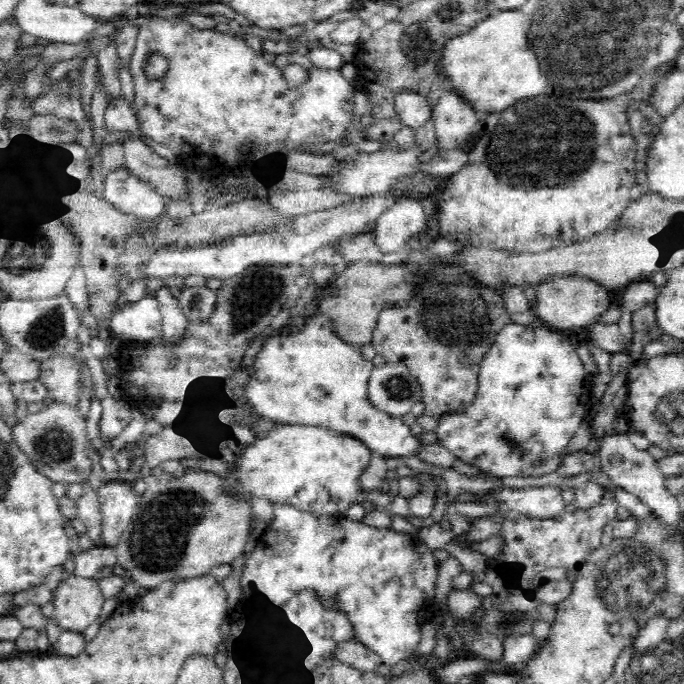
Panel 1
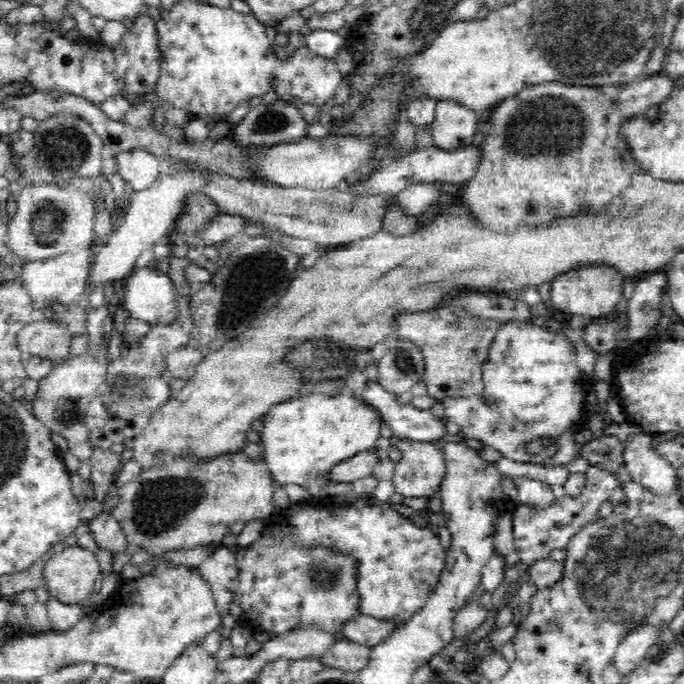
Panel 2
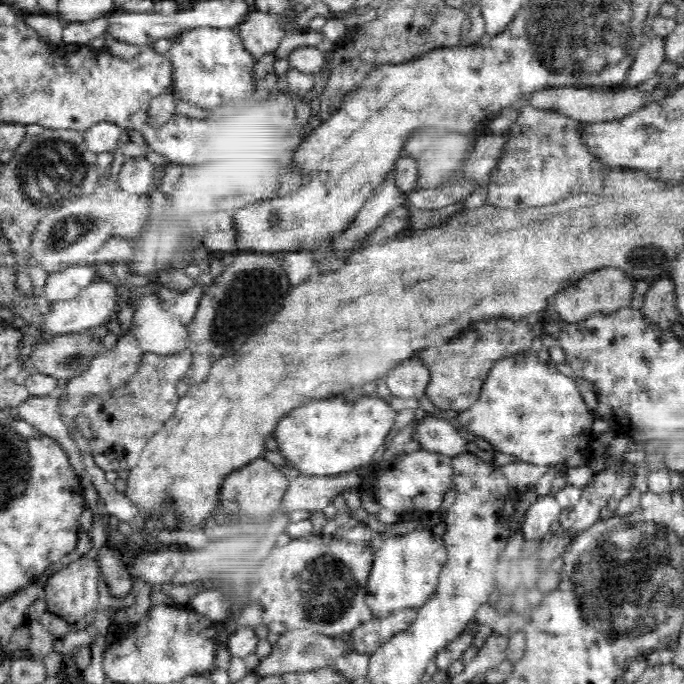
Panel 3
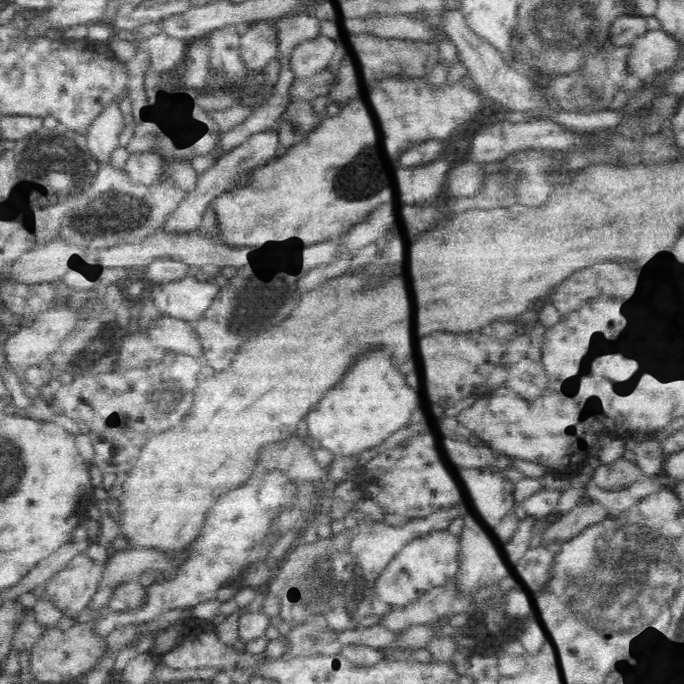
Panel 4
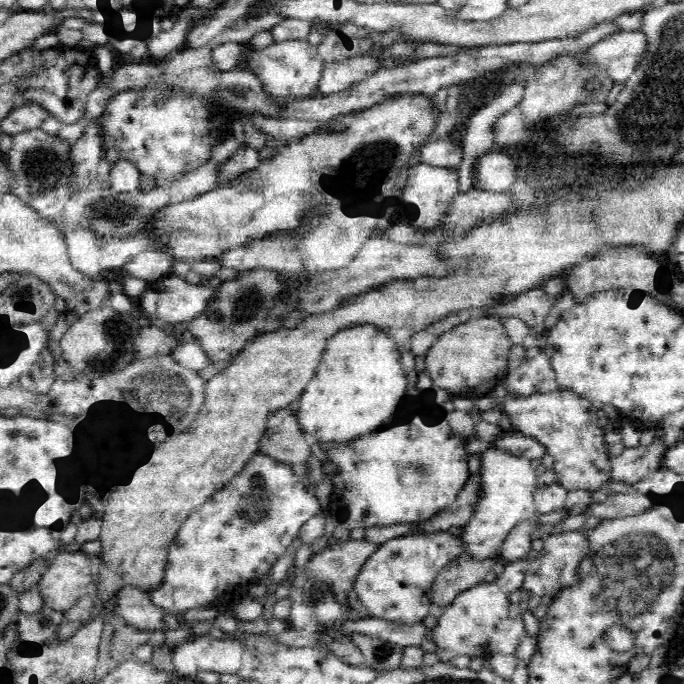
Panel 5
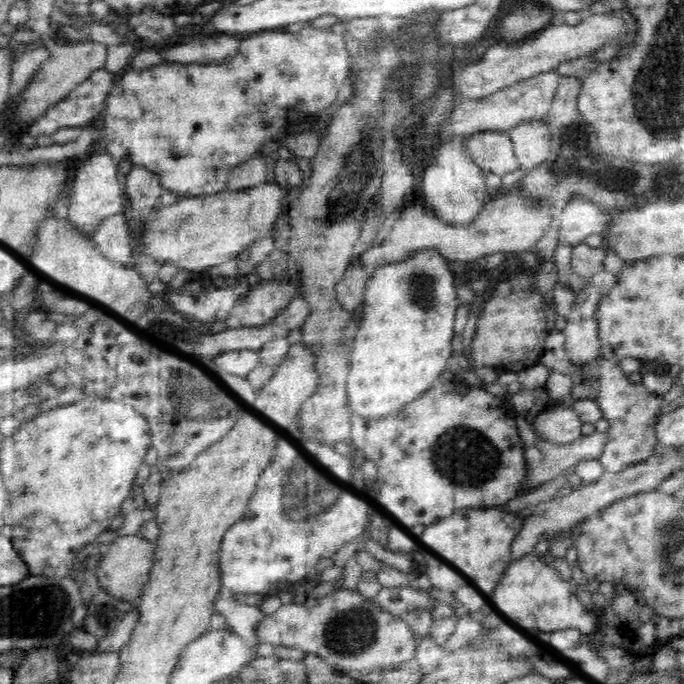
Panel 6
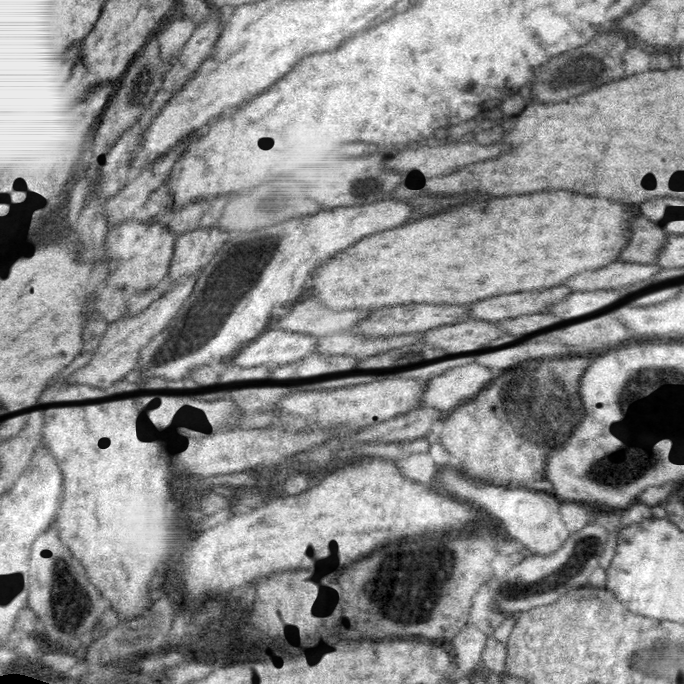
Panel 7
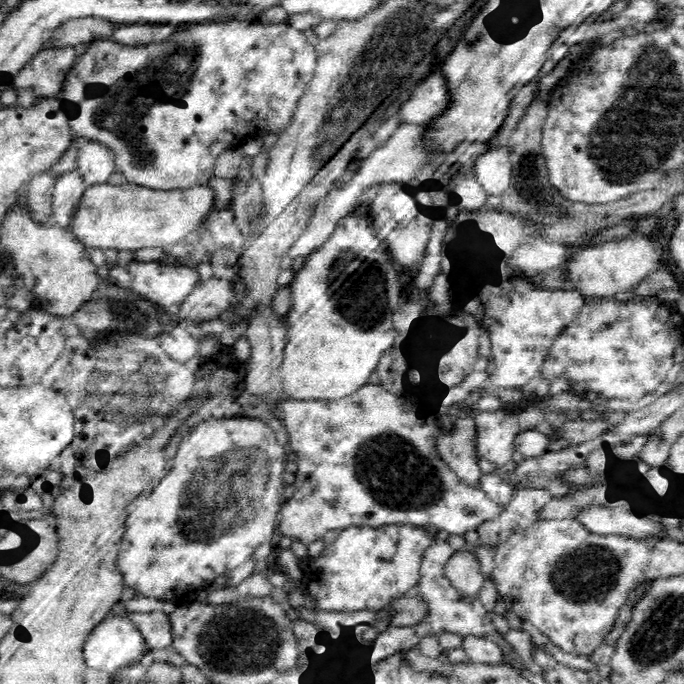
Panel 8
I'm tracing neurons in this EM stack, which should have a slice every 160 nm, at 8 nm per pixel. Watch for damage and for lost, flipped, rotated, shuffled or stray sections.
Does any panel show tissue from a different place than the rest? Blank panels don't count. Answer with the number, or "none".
7

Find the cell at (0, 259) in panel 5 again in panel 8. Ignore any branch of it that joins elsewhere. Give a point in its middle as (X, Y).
(57, 270)

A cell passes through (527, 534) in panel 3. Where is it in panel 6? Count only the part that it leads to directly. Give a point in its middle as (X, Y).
(529, 595)

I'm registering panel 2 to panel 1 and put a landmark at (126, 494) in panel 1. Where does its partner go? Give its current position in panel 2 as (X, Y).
(125, 473)

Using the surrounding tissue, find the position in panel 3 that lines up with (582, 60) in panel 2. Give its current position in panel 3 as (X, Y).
(575, 72)

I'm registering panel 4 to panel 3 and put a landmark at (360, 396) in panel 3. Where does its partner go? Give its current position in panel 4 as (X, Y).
(376, 391)

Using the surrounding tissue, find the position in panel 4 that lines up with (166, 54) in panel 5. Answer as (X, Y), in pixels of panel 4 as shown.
(174, 51)

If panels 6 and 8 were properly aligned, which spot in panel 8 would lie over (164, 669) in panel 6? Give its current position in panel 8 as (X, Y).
(56, 660)

